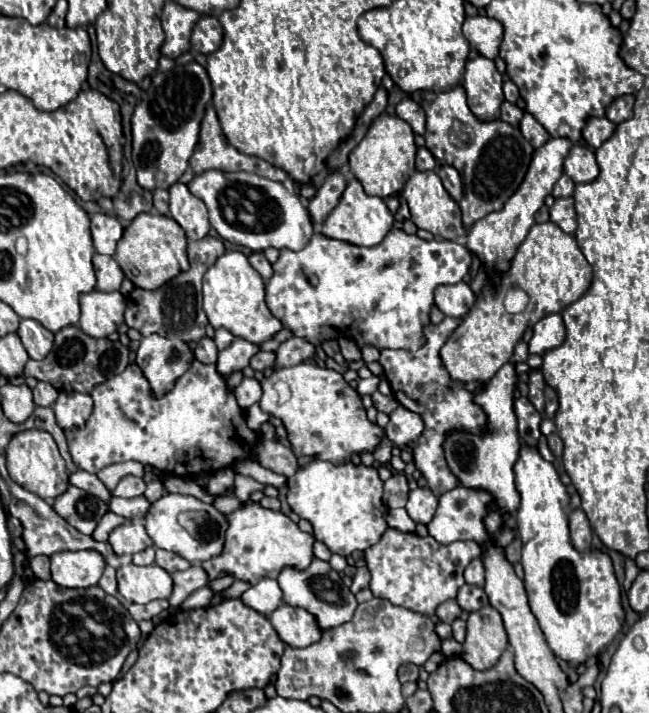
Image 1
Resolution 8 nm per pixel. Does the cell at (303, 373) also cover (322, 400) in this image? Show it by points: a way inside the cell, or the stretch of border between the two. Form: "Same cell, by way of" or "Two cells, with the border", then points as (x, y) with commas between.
Same cell, by way of (314, 398)

